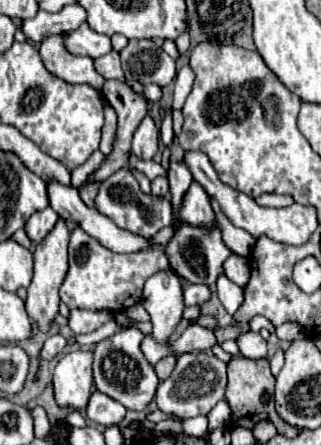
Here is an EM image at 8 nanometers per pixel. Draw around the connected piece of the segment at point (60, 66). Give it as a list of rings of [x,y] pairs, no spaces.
[[[61,35],[47,37],[41,43],[39,53],[41,53],[41,59],[43,59],[43,63],[51,75],[55,75],[55,77],[59,77],[71,85],[89,83],[101,93],[105,79],[95,71],[93,59],[71,55],[63,45]]]

